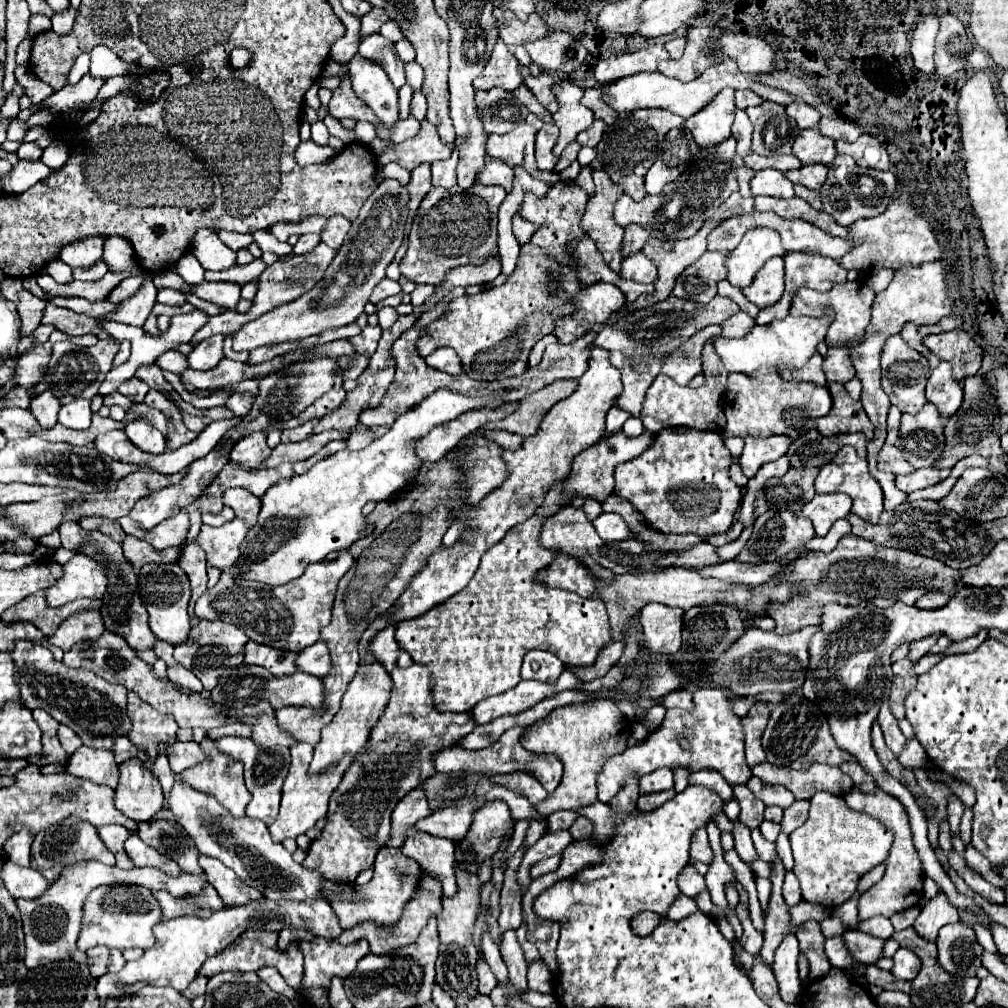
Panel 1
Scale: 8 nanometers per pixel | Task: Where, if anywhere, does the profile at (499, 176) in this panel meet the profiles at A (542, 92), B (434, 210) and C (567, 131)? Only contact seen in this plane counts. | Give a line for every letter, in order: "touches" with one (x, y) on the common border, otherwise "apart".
A: apart
B: touches (493, 184)
C: apart

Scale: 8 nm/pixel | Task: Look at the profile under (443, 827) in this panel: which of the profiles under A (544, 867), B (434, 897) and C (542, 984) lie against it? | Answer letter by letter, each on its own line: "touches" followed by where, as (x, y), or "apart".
A: apart
B: apart
C: apart

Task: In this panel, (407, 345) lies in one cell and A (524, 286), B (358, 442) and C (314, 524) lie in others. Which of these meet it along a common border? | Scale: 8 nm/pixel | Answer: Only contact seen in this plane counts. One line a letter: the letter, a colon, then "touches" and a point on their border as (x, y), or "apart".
A: touches (416, 347)
B: touches (365, 425)
C: touches (429, 395)

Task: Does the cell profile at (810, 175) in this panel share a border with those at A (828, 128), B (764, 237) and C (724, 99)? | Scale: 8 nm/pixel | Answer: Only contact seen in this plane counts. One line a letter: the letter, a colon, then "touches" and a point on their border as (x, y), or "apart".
A: apart
B: apart
C: apart

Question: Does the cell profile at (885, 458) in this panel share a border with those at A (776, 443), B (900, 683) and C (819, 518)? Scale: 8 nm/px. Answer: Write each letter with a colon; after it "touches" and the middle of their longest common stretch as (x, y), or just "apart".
A: apart
B: apart
C: apart

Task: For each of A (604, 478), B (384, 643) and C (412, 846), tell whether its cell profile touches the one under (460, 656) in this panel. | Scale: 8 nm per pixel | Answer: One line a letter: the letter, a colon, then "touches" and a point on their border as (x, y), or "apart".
A: touches (565, 487)
B: touches (395, 637)
C: apart

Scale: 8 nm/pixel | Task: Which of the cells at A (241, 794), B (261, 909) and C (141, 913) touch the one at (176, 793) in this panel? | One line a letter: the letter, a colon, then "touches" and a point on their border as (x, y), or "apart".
A: touches (211, 795)
B: touches (290, 899)
C: apart

